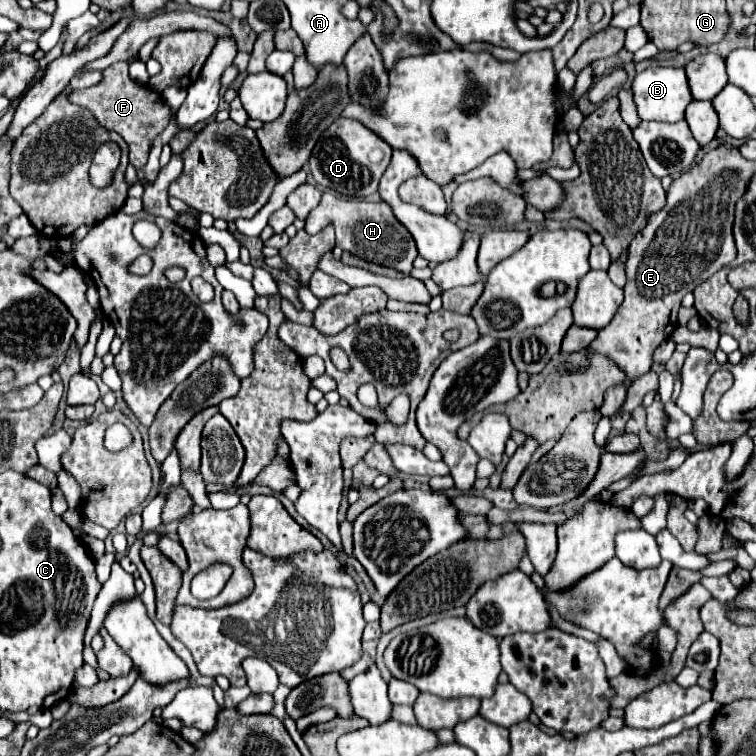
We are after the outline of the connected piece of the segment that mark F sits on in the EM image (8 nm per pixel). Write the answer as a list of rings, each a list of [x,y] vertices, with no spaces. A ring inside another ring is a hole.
[[[127,61],[113,63],[109,69],[103,71],[101,83],[93,85],[89,89],[71,91],[67,95],[67,99],[83,109],[89,109],[101,127],[123,135],[123,139],[129,145],[129,163],[137,171],[141,171],[145,167],[153,139],[167,127],[167,123],[173,117],[173,111],[169,109],[169,105],[165,105],[165,101],[161,99],[161,95],[157,91],[149,89],[147,85],[137,85],[135,81],[131,81]],[[129,131],[131,131],[131,137],[129,137]]]

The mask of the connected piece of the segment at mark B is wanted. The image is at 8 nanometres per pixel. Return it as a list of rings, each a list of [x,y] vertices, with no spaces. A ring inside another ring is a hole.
[[[649,67],[641,71],[633,79],[633,95],[635,95],[639,117],[643,121],[665,121],[665,123],[683,121],[685,109],[693,101],[693,95],[689,93],[689,81],[685,77],[685,71],[677,67]]]

